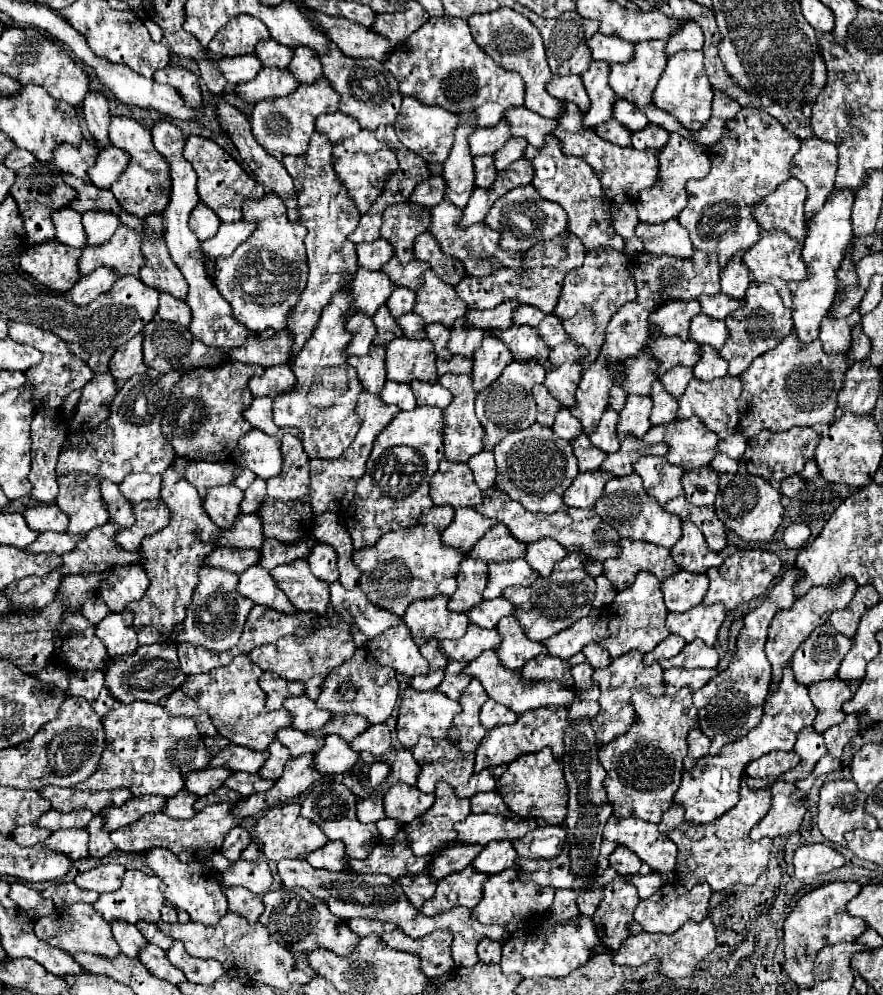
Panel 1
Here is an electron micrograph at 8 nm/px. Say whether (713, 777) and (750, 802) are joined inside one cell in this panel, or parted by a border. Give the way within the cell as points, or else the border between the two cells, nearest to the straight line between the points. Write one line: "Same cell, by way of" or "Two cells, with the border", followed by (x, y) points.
Two cells, with the border (672, 806), (682, 808), (682, 824), (713, 824), (737, 805), (740, 799), (740, 786), (742, 785), (742, 780), (745, 779)

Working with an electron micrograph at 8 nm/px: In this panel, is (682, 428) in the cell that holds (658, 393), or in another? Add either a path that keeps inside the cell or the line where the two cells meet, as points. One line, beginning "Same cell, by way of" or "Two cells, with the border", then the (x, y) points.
Two cells, with the border (652, 426), (659, 426), (662, 424), (671, 423), (671, 421), (677, 419)

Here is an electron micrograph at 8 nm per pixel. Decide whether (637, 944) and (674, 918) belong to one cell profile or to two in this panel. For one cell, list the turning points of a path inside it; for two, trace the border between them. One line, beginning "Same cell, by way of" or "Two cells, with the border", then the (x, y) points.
Two cells, with the border (644, 932), (672, 935), (681, 929), (686, 922), (694, 921), (700, 923), (708, 916)

